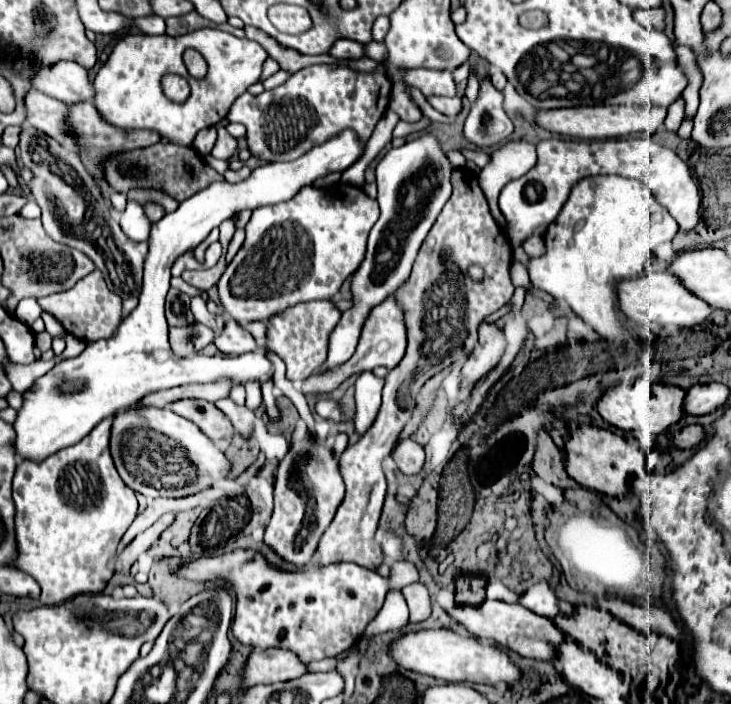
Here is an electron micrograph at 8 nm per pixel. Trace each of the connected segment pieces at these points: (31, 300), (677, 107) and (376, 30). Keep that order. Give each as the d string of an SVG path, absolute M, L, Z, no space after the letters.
M27 297L27 299L21 299L19 301L19 305L17 305L17 309L15 309L15 317L21 321L21 323L25 323L27 327L31 327L33 325L33 321L37 319L37 317L41 317L41 307L37 307L37 299L35 297Z
M679 97L675 103L671 103L671 105L667 107L665 129L677 131L679 125L681 125L681 121L683 121L683 117L685 117L685 101L683 101L683 97Z
M379 16L373 25L373 41L383 41L383 37L387 35L390 28L390 21L388 16Z

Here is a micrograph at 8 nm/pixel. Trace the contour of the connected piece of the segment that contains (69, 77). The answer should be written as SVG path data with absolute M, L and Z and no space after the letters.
M57 61L51 67L43 67L33 73L31 85L33 89L63 103L93 99L93 85L87 79L87 69L73 61Z

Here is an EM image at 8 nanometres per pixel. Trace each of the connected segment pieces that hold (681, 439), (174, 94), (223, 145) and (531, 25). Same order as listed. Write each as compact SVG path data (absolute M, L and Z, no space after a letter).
M687 425L681 431L677 431L671 441L679 449L691 449L691 447L699 445L703 437L705 437L705 431L699 425Z
M165 75L163 77L163 93L175 103L183 103L183 101L187 101L191 89L189 89L187 79L183 79L179 75Z
M219 127L217 133L219 133L219 139L217 139L211 155L219 157L219 159L229 159L237 151L237 141L227 133L225 127Z
M529 11L521 15L521 25L525 25L527 29L541 29L543 25L547 25L547 15L541 11Z

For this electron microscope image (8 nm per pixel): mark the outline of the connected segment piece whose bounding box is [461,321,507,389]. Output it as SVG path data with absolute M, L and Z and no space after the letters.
M481 323L479 325L479 343L469 355L469 359L463 365L463 377L461 385L463 389L469 389L473 383L483 379L491 367L497 365L499 357L505 351L505 333L497 323Z

